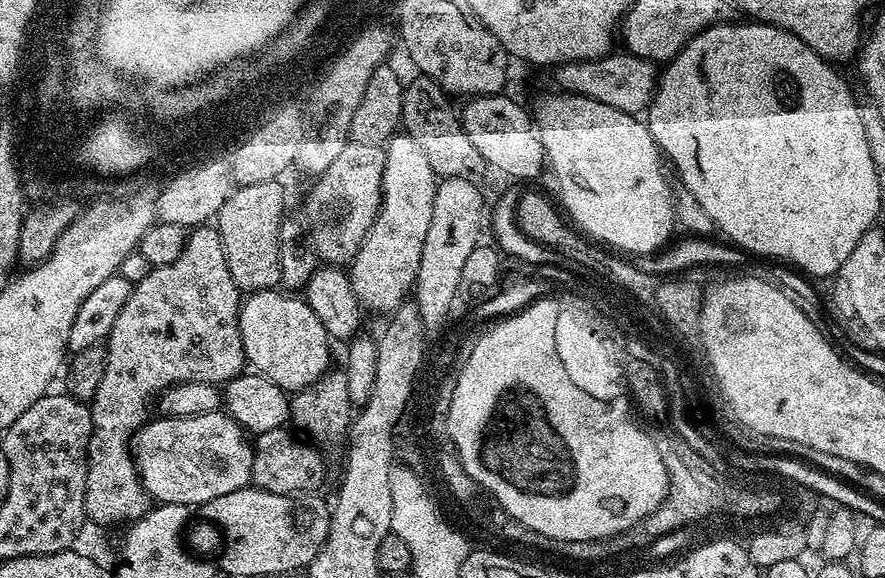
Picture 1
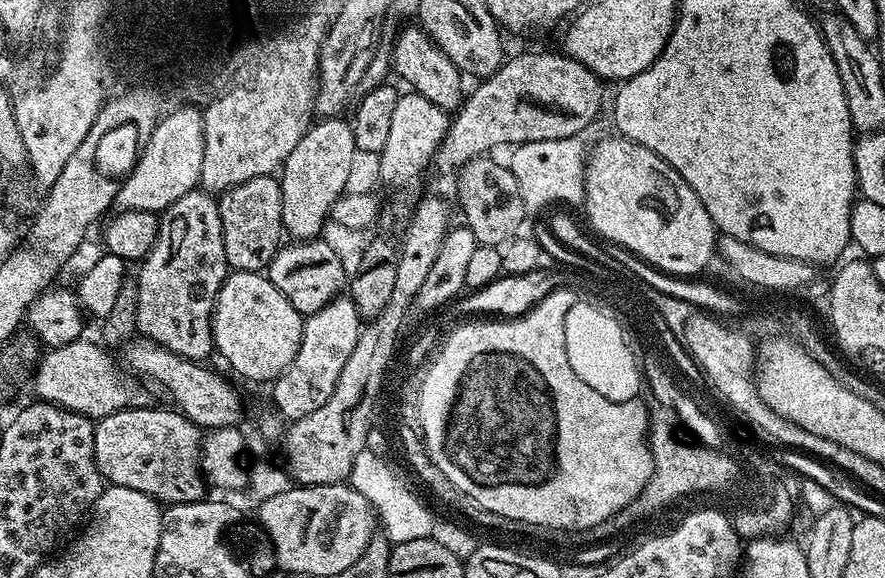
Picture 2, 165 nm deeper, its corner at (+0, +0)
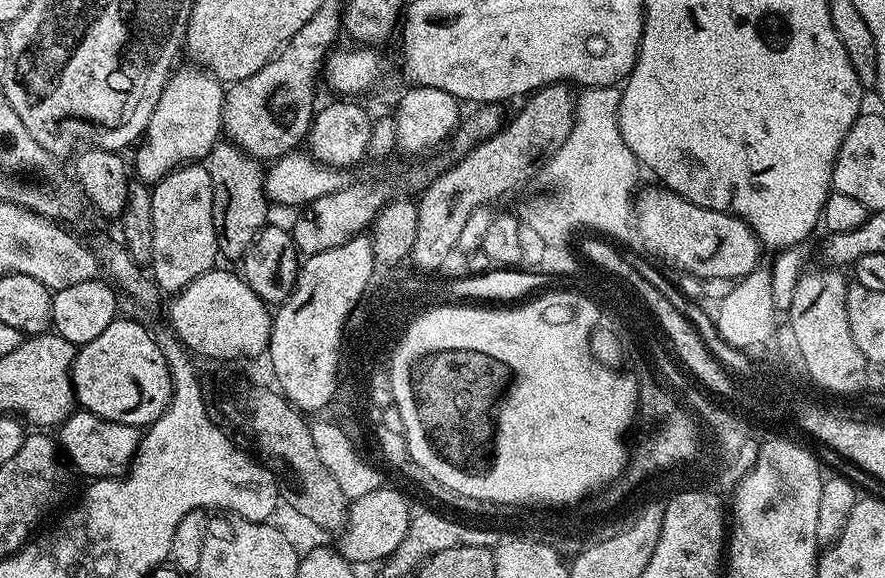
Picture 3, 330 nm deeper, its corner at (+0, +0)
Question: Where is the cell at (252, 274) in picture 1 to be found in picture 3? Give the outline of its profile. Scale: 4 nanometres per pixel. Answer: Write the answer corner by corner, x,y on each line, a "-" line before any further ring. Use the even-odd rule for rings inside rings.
218,142
211,148
206,157
206,167
212,179
212,209
214,210
214,230
216,241
220,247
219,255
228,260
239,261
248,248
256,240
256,235
269,223
268,208
270,201
264,192
266,168
255,156
243,152
231,142

